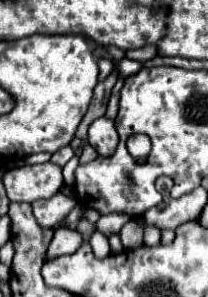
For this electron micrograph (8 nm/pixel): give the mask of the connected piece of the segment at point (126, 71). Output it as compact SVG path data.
M125 57L118 63L118 69L119 69L118 77L127 78L139 72L141 68L143 68L142 62L137 62L135 60L131 60Z

